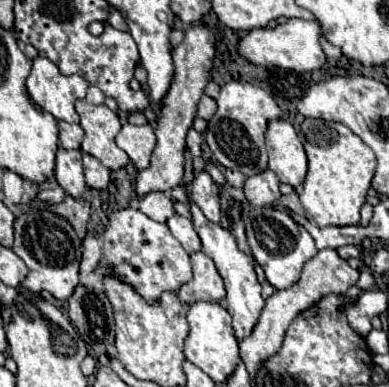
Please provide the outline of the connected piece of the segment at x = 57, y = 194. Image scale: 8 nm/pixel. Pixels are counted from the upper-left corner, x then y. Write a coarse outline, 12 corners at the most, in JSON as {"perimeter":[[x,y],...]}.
{"perimeter":[[63,187],[41,189],[37,197],[45,203],[59,203],[67,197]]}

